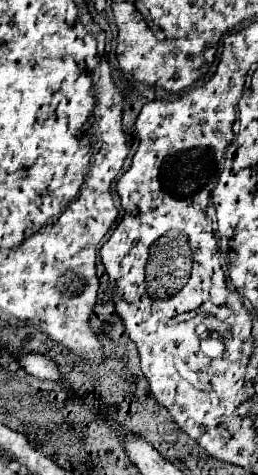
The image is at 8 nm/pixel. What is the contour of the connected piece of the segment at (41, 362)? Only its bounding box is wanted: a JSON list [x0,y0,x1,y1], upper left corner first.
[21,354,61,380]

